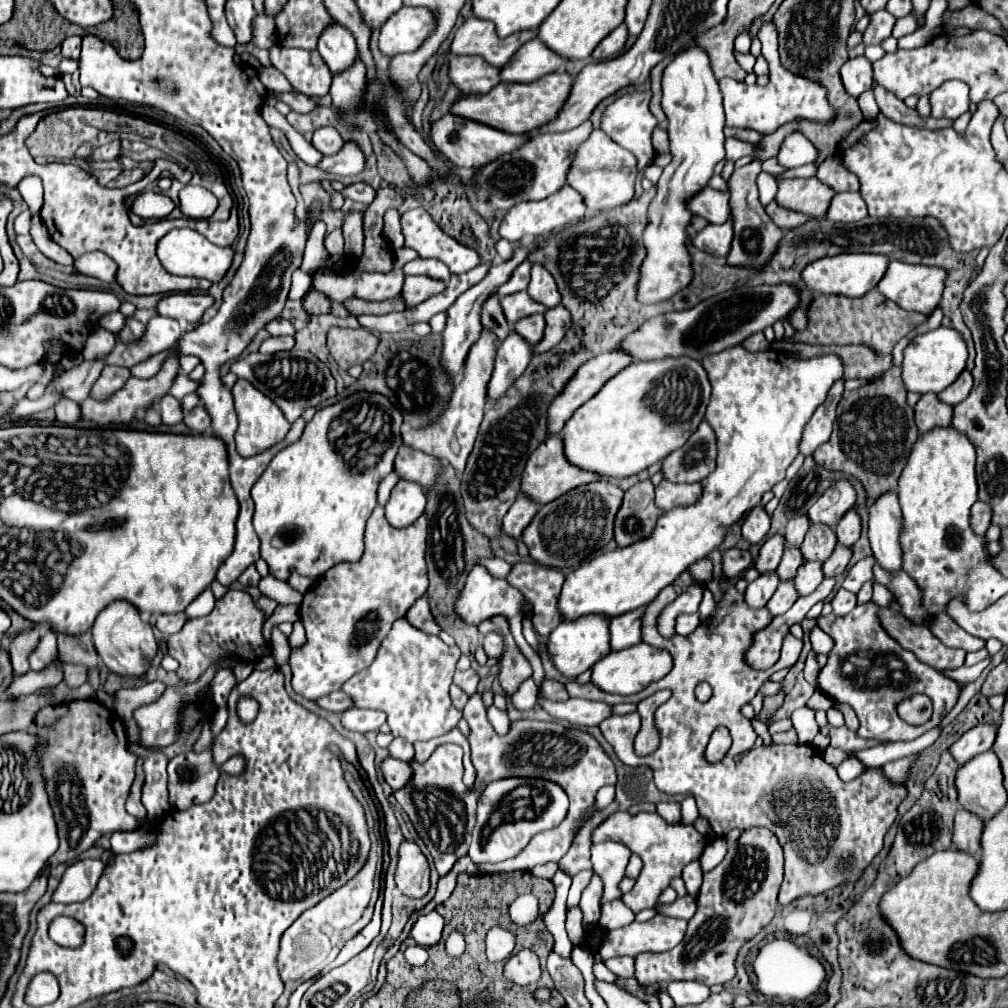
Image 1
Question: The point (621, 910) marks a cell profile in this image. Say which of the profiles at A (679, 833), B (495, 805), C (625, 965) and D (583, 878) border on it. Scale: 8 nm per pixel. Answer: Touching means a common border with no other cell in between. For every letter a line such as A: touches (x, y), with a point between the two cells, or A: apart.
A: touches (628, 907)
B: apart
C: apart
D: apart

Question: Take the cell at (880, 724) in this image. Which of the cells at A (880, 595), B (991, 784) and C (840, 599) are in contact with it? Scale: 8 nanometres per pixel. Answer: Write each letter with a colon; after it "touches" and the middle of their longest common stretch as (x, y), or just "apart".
A: touches (875, 604)
B: apart
C: touches (845, 613)

